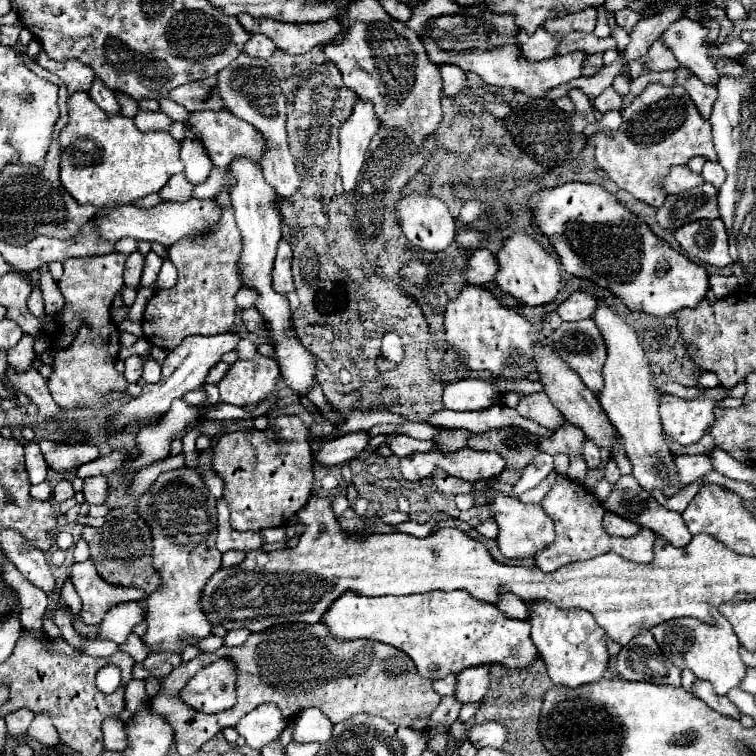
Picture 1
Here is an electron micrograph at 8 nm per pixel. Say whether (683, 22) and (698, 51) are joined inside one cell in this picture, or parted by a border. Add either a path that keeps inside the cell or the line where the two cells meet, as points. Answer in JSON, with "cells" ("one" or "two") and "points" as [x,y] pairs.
{"cells":"one","points":[[690,37]]}

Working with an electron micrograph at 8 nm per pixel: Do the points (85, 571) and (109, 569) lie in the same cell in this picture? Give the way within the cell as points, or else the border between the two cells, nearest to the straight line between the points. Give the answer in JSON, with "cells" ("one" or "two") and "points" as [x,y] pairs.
{"cells":"two","points":[[90,557],[95,562],[97,572],[99,572],[103,580],[114,585],[143,589],[147,596]]}

